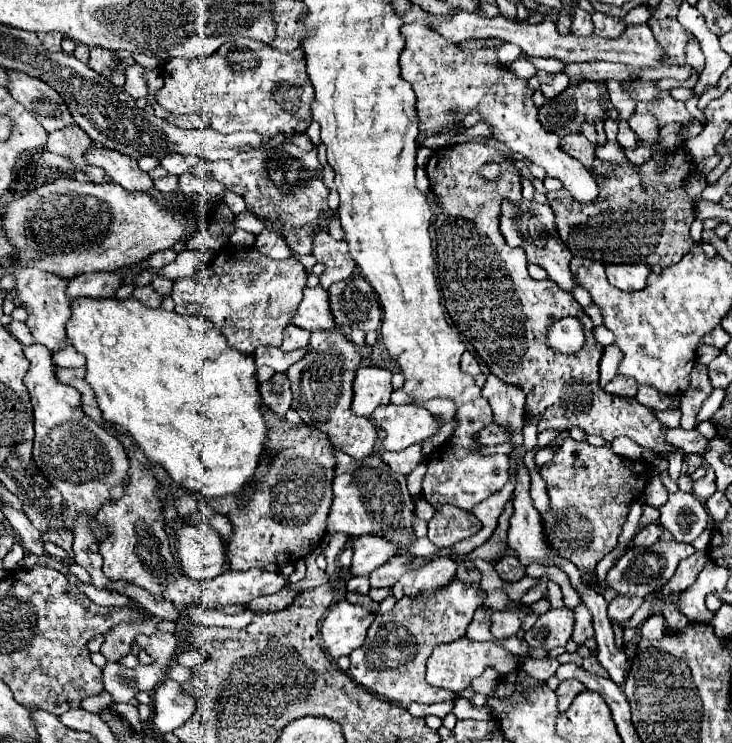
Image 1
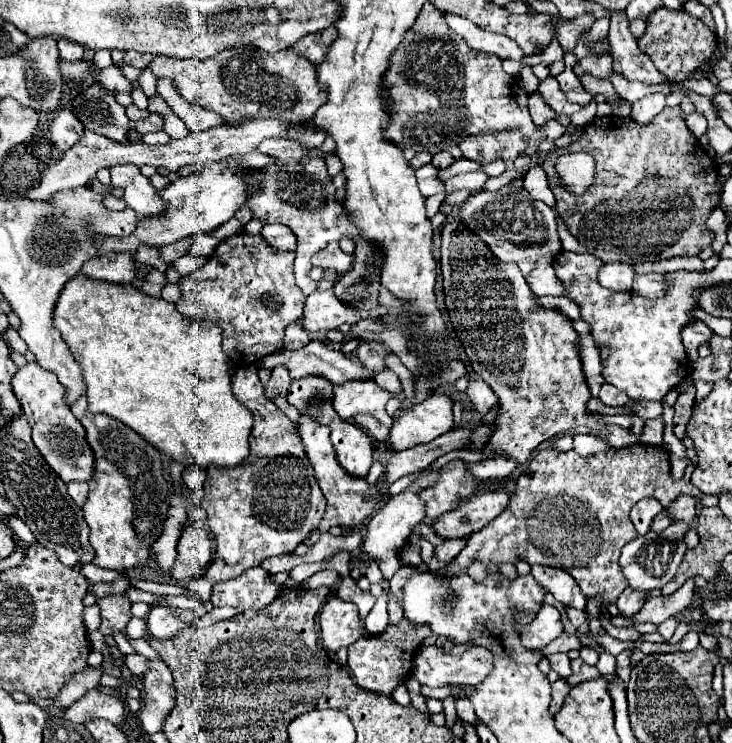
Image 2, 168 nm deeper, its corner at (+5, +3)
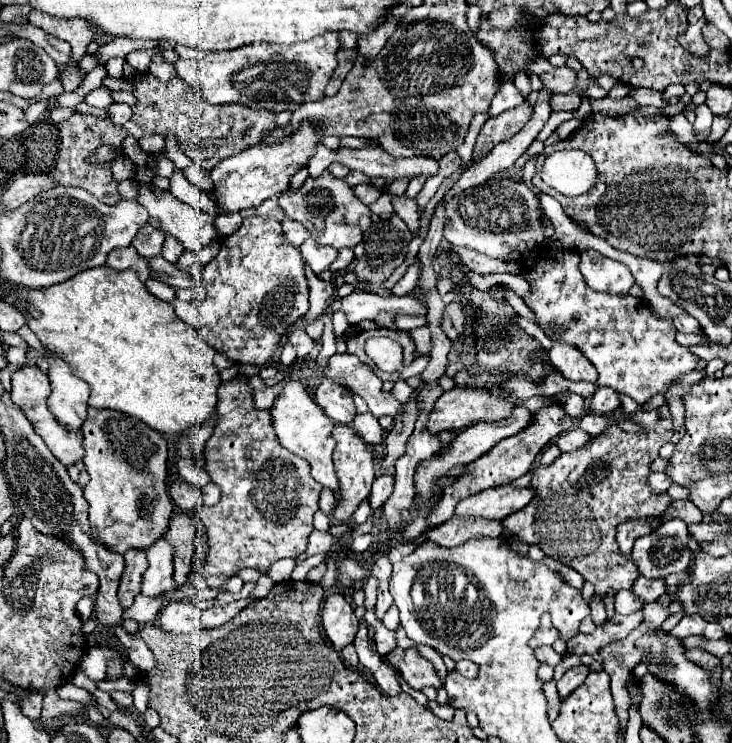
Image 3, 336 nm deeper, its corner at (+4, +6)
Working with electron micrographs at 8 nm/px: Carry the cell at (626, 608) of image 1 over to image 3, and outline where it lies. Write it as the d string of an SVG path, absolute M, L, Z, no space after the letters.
M638 577L638 581L632 587L632 593L638 595L646 603L656 601L664 593L664 581L662 579L642 579L642 577Z

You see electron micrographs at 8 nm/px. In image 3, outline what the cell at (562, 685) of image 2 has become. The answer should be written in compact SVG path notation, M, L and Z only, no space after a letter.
M550 681L544 685L544 695L548 699L548 719L554 721L558 717L558 709L560 709L560 697L558 697L558 691L556 691L556 681Z

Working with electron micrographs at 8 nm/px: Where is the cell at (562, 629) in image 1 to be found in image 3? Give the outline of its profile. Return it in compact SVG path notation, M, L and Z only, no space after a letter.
M544 613L538 631L536 631L534 637L530 639L530 647L536 649L536 647L542 647L542 645L552 645L556 639L558 639L558 631L556 631L556 627L552 625L550 615Z

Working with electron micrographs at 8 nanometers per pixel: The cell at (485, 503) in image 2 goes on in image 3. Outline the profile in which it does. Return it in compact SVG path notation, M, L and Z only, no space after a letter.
M500 485L462 499L456 507L456 515L478 515L492 519L506 519L514 511L520 511L534 497L534 487Z

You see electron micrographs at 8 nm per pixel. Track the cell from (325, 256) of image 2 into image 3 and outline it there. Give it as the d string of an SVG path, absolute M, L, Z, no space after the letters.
M306 239L300 247L300 253L302 253L304 265L308 265L314 273L328 269L330 263L338 257L338 251L334 251L334 247L322 247L314 243L314 239Z

